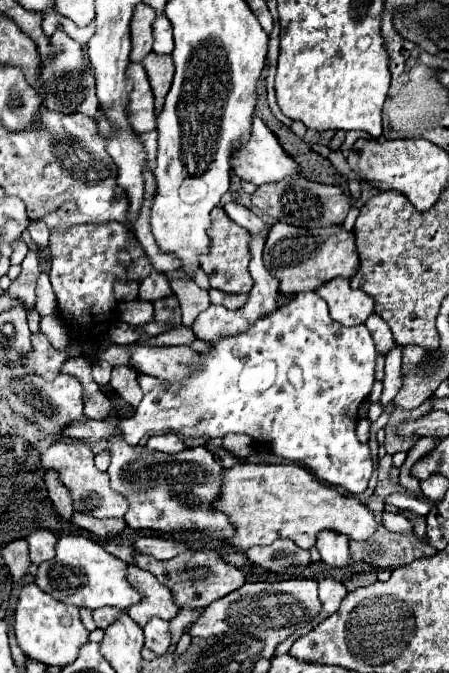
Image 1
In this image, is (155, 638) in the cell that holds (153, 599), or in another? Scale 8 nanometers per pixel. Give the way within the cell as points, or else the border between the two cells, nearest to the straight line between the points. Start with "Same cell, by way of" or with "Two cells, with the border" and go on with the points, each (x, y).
Two cells, with the border (143, 627), (146, 626), (146, 624), (152, 618), (155, 617), (161, 618), (162, 620), (165, 620), (169, 623)

